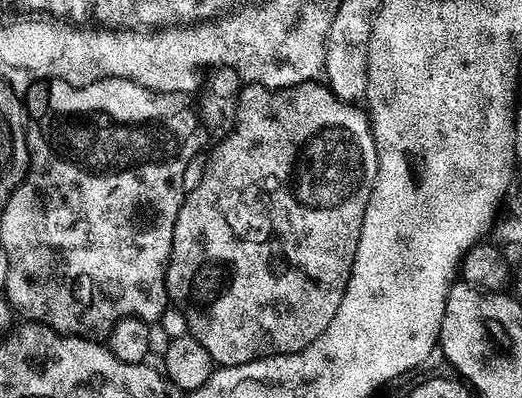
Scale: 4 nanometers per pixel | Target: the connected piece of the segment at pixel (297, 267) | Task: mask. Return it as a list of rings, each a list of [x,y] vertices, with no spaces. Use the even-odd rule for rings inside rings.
[[[304,81],[286,89],[268,89],[252,83],[242,84],[241,92],[237,94],[237,114],[233,120],[233,129],[214,144],[217,146],[214,147],[213,154],[210,155],[209,162],[206,163],[205,170],[202,171],[201,178],[197,181],[197,186],[194,189],[192,186],[185,194],[185,201],[181,204],[179,211],[179,219],[175,219],[169,266],[165,268],[165,292],[172,308],[174,305],[181,312],[181,317],[185,320],[186,327],[189,328],[186,329],[188,336],[193,337],[199,343],[203,343],[203,347],[207,347],[207,355],[211,355],[211,359],[218,366],[242,365],[243,363],[258,361],[260,357],[274,357],[275,355],[287,355],[288,353],[303,351],[303,347],[307,347],[307,343],[311,343],[311,339],[319,339],[319,335],[323,335],[323,331],[327,331],[327,323],[331,323],[331,319],[335,319],[335,311],[339,311],[339,303],[343,303],[343,291],[347,287],[349,276],[353,270],[355,251],[359,247],[359,231],[363,227],[363,215],[367,211],[367,203],[371,199],[371,191],[373,190],[373,181],[377,177],[377,148],[373,142],[373,131],[369,127],[368,116],[362,110],[360,113],[357,108],[356,104],[340,101],[329,90],[328,84],[321,81]]]

